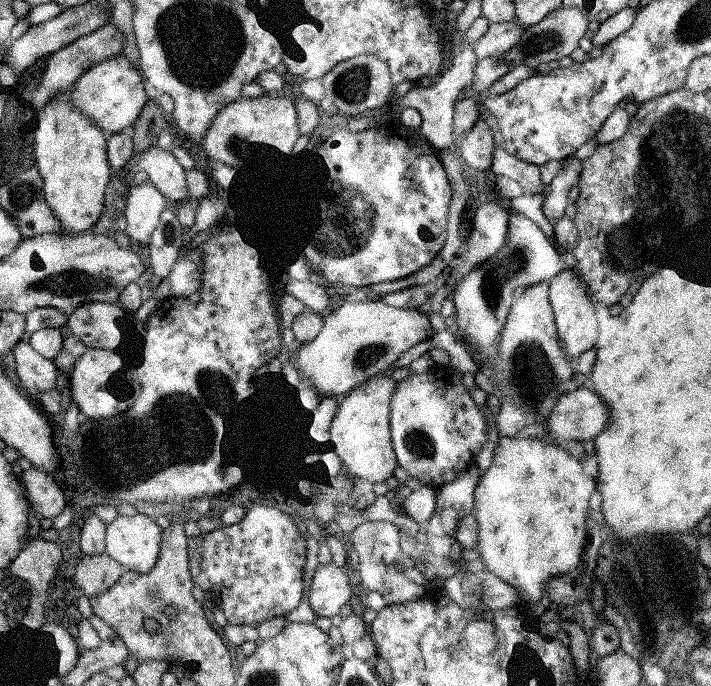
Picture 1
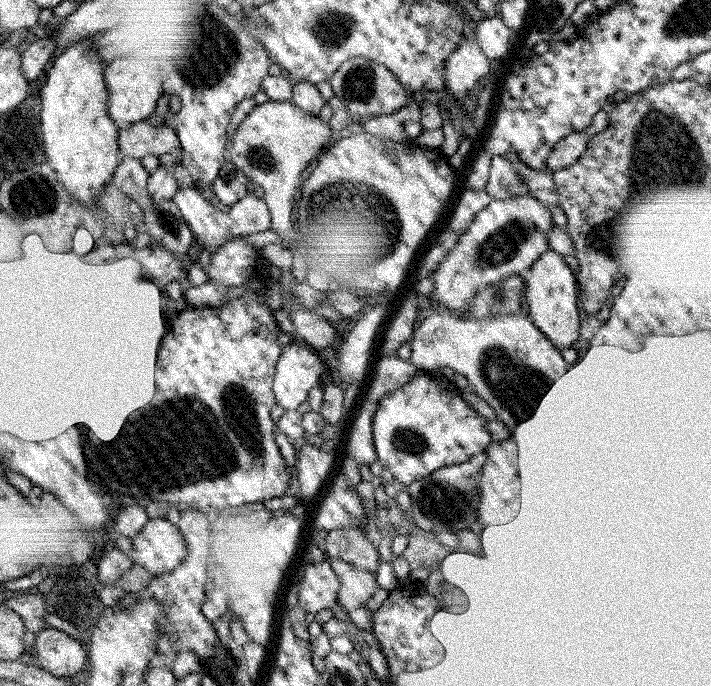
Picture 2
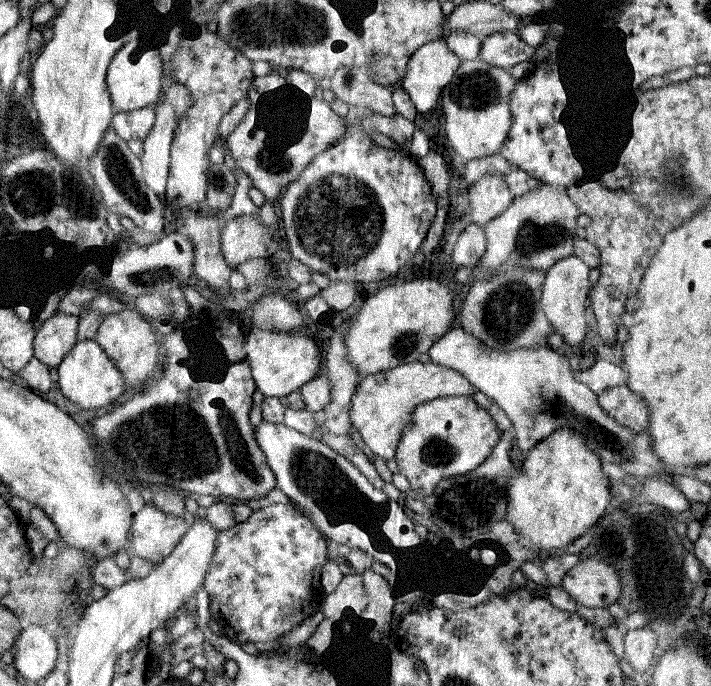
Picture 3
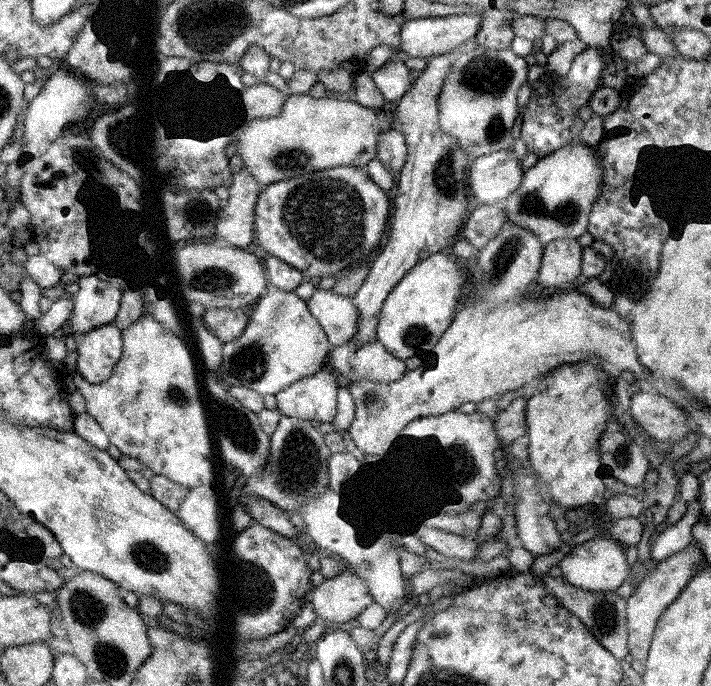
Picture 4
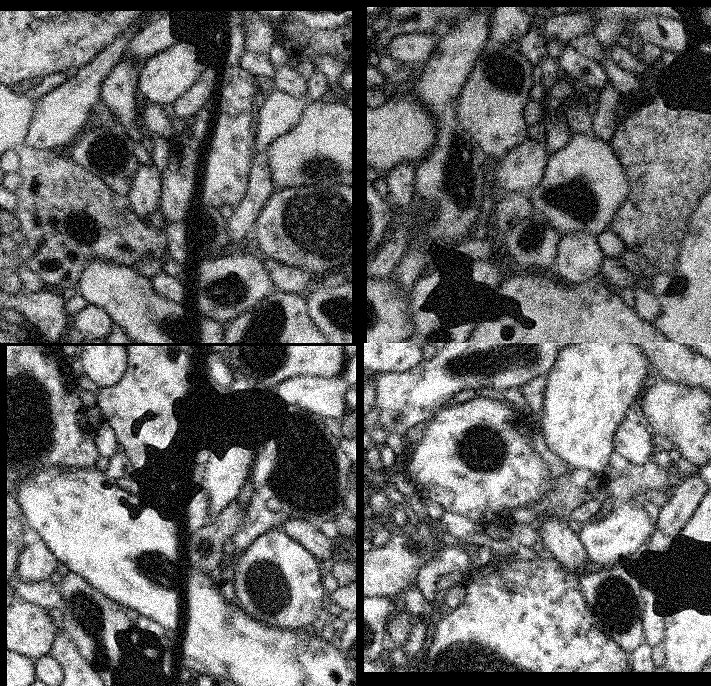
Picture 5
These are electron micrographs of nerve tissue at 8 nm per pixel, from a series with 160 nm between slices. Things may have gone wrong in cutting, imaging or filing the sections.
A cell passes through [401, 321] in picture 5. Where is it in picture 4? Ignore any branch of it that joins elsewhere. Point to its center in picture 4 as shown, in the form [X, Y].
[339, 317]

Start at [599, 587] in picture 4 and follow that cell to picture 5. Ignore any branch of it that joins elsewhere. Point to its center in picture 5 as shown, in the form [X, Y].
[621, 535]

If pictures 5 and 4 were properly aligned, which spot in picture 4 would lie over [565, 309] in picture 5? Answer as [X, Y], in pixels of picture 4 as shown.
[551, 304]

